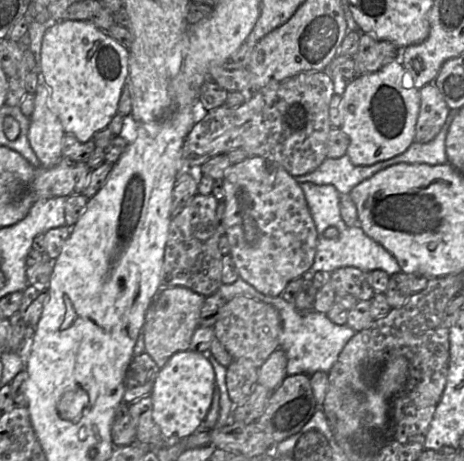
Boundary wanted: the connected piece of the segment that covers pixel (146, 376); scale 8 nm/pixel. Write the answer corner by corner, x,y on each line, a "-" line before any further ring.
147,353
134,356
126,372
122,401
131,404
150,395
159,370

